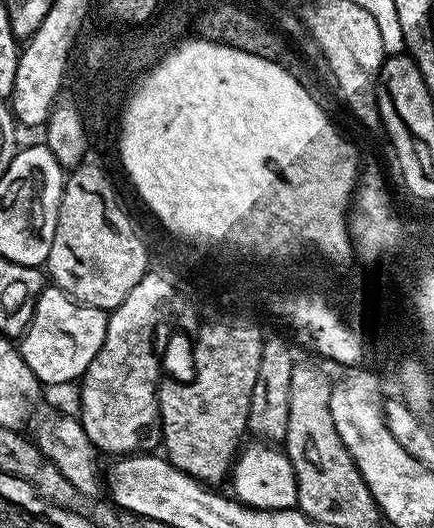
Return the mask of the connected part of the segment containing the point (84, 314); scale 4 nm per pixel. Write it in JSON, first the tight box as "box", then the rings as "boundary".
{"box":[17,286,108,386],"boundary":[[[46,286],[39,295],[33,321],[17,345],[22,359],[33,370],[40,384],[47,386],[78,382],[104,345],[108,316],[108,312],[75,302],[57,286]]]}

